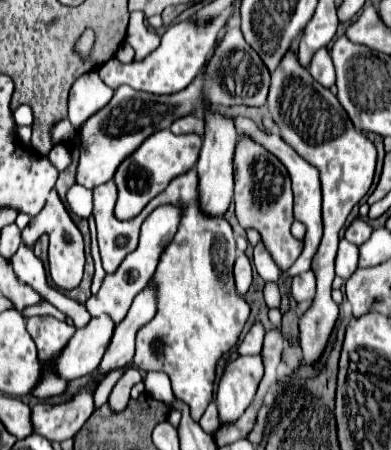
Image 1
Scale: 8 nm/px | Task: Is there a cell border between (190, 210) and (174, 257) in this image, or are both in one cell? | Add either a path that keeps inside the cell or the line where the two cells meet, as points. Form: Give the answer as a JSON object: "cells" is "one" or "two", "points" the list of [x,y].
{"cells":"one","points":[[190,237]]}

